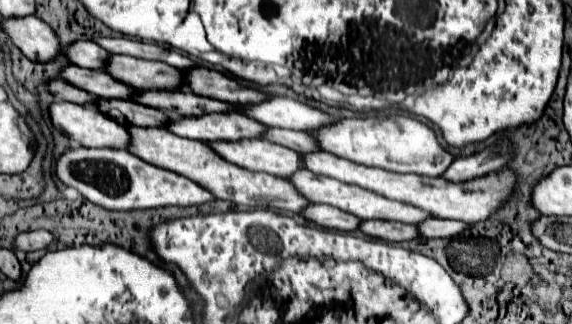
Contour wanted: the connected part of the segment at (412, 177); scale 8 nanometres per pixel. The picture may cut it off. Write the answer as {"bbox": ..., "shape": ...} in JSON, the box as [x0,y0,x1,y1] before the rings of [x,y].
{"bbox":[301,152,515,224],"shape":[[[305,152],[301,154],[301,164],[305,170],[311,170],[313,174],[323,174],[339,182],[363,186],[365,190],[383,194],[385,198],[419,206],[421,210],[427,210],[435,218],[461,220],[467,224],[487,220],[487,216],[493,214],[511,196],[513,186],[515,186],[515,176],[509,170],[491,172],[487,176],[481,176],[463,184],[451,184],[451,182],[443,182],[443,178],[427,178],[427,176],[417,176],[417,174],[397,174],[397,172],[387,172],[381,168],[367,168],[367,166],[355,164],[345,158],[337,158],[327,152]]]}

